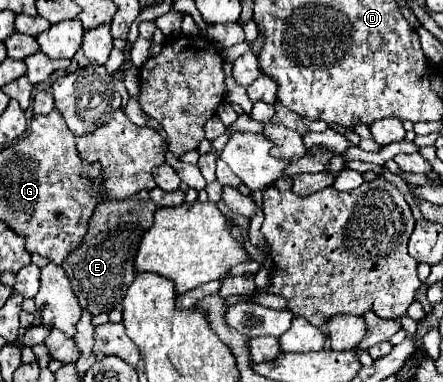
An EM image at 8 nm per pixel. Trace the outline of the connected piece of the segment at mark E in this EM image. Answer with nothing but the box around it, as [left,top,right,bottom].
[62,189,156,315]

